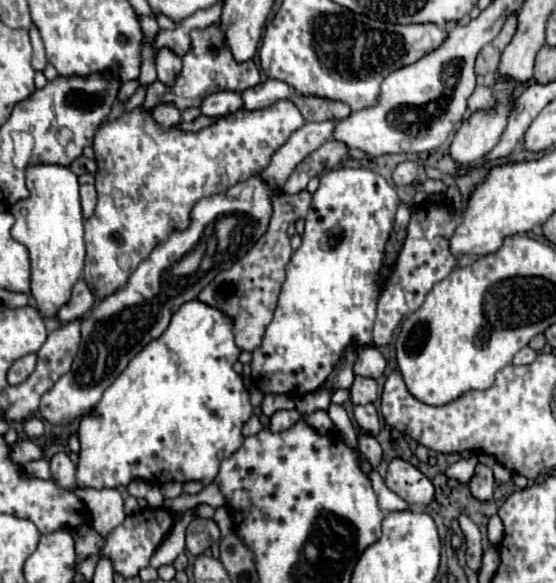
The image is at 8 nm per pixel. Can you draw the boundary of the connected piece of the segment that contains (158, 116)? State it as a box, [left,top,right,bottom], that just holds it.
[152,102,182,128]

